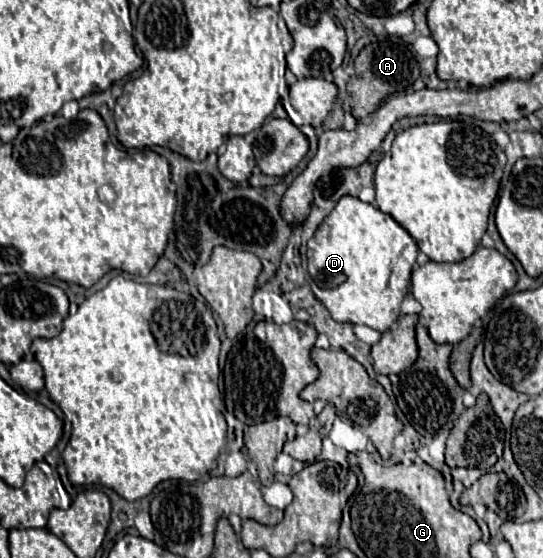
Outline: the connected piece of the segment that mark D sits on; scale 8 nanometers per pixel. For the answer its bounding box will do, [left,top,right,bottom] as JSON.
[307,196,419,332]

